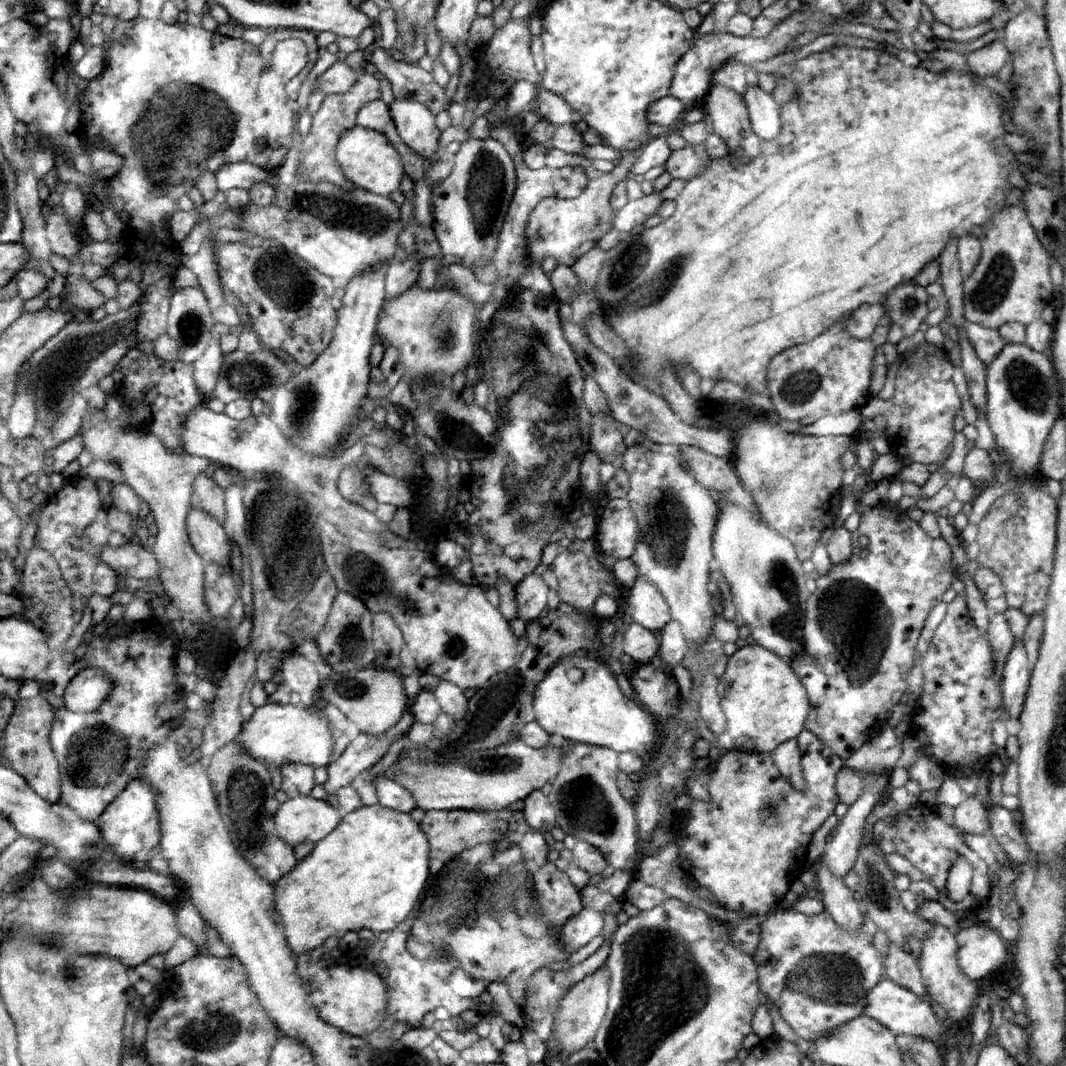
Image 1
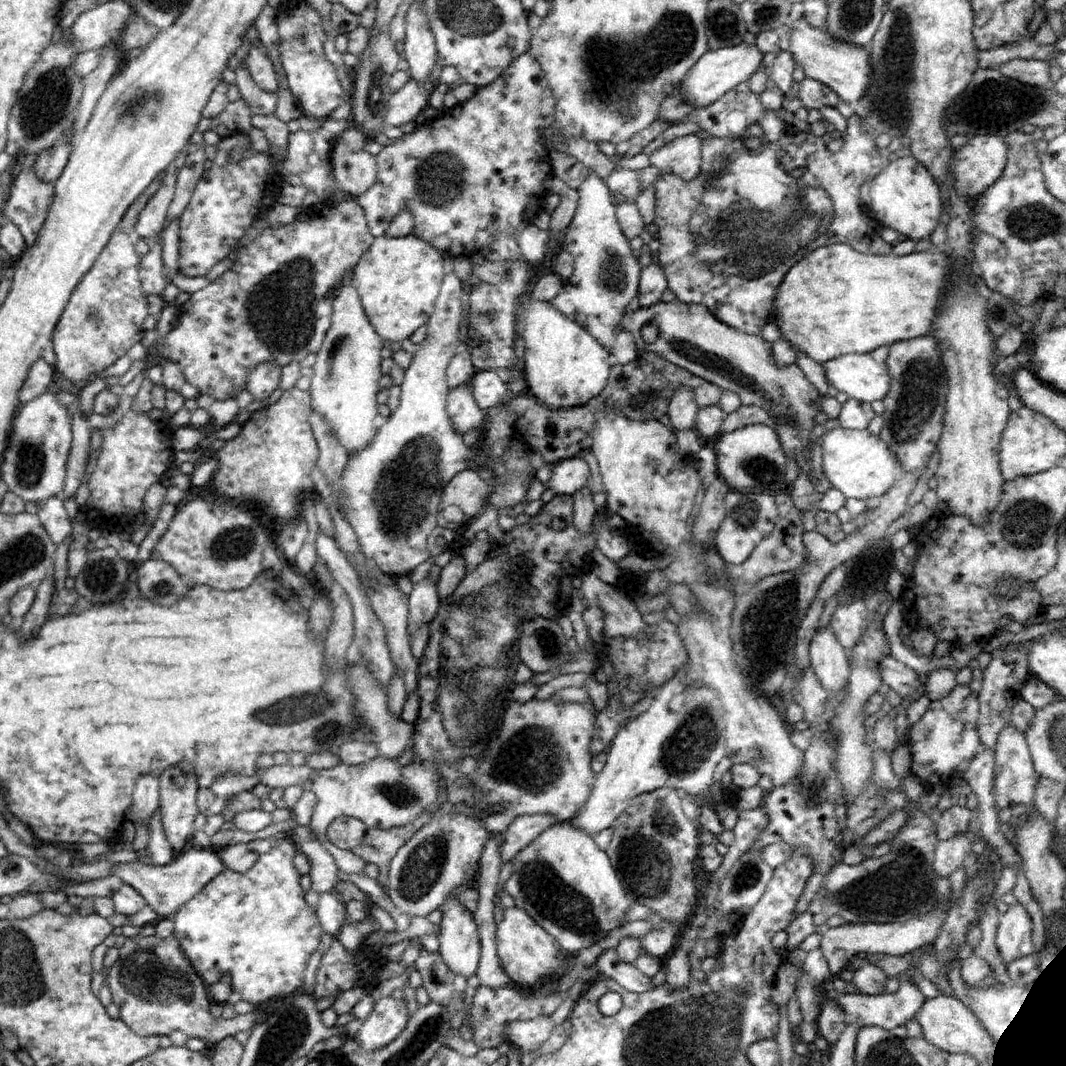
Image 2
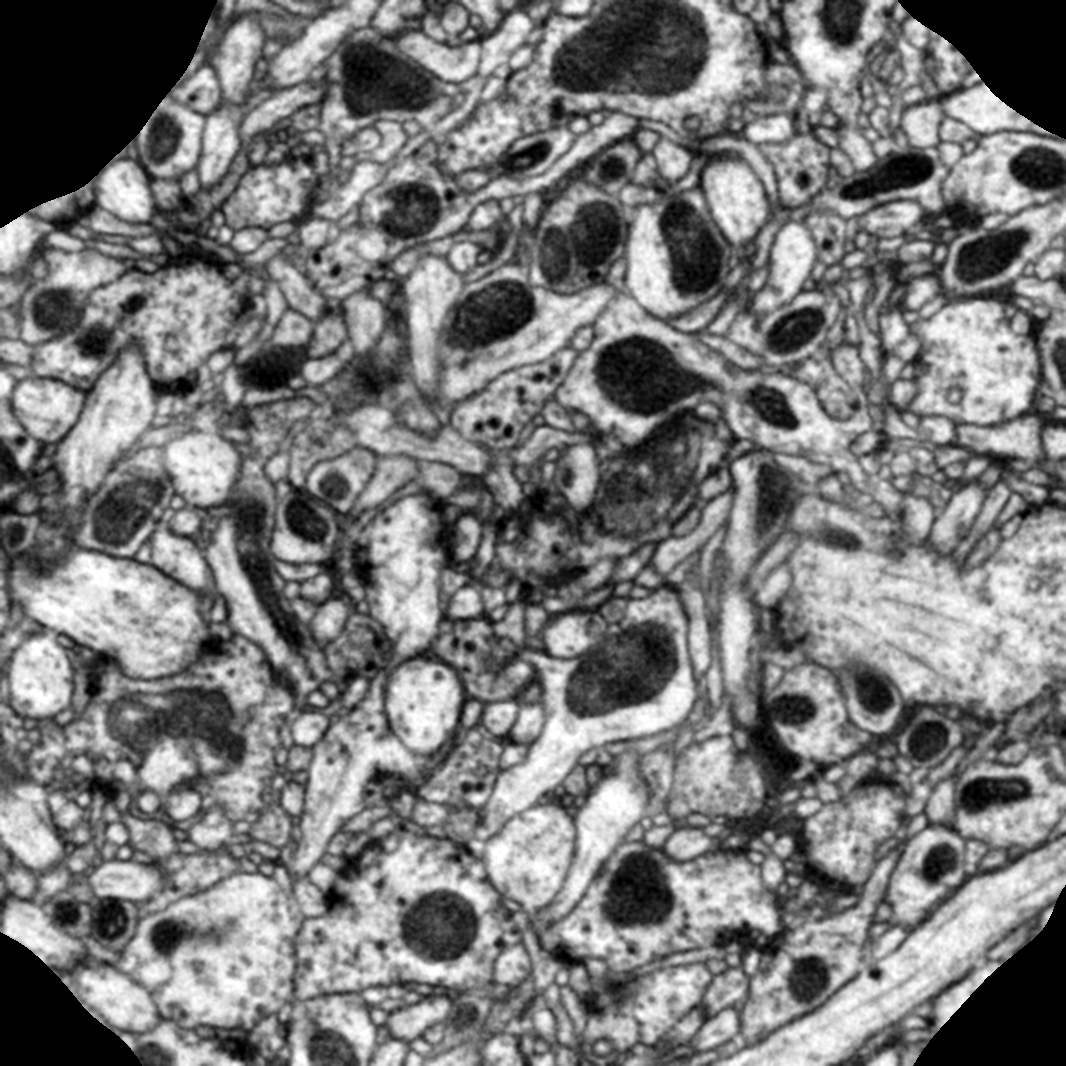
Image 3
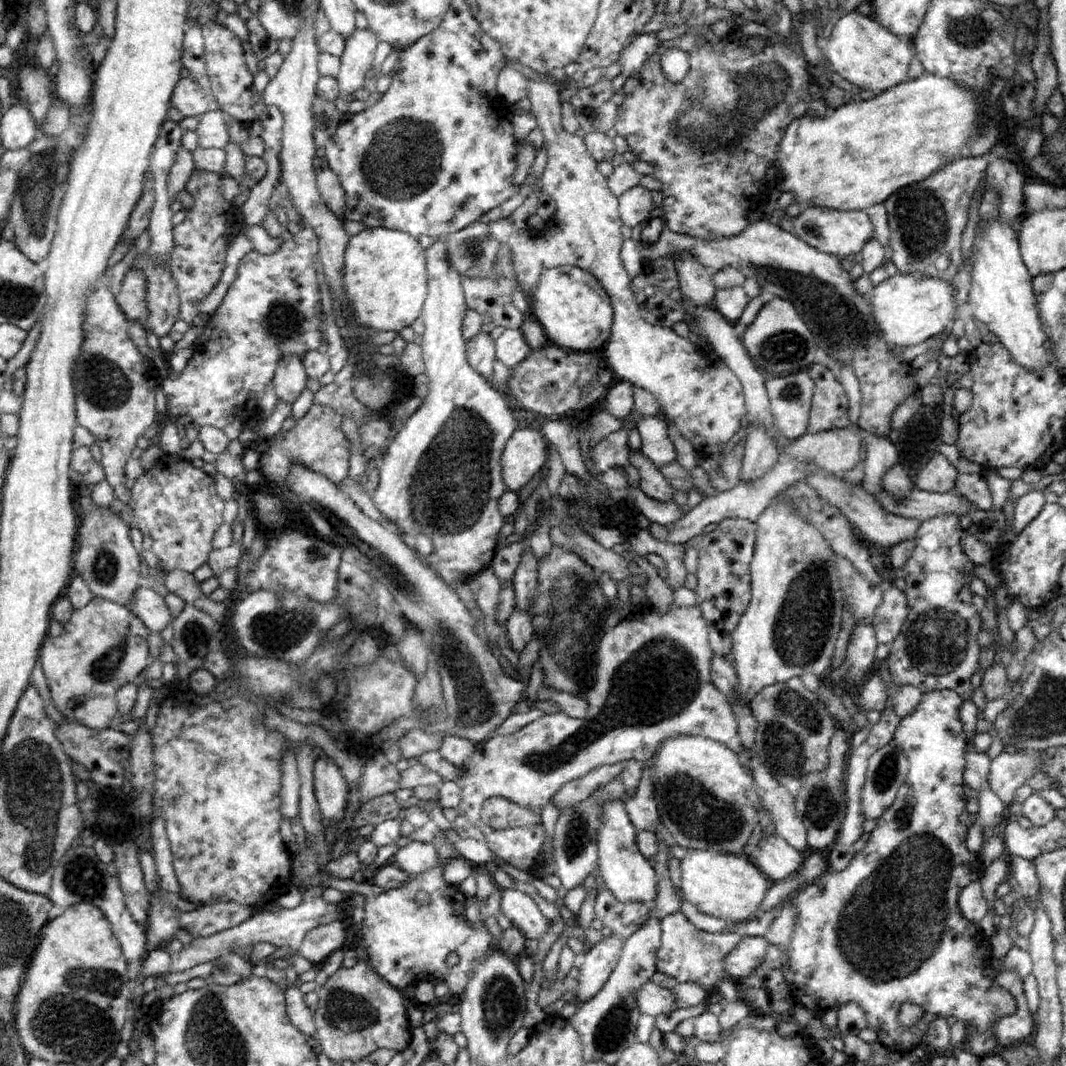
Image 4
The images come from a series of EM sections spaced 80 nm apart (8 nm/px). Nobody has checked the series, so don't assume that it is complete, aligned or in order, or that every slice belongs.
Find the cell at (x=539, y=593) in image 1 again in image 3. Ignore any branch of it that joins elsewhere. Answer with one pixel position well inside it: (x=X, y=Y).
(x=466, y=601)

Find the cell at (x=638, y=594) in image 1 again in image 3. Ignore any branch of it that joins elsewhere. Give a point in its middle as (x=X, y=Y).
(x=527, y=726)

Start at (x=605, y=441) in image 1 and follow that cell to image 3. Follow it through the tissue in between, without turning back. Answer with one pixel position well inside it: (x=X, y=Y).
(x=668, y=551)

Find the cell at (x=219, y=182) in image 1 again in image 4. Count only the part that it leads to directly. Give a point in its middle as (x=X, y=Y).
(x=780, y=862)

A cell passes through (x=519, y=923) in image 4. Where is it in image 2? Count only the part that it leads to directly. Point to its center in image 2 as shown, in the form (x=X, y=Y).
(x=331, y=912)

